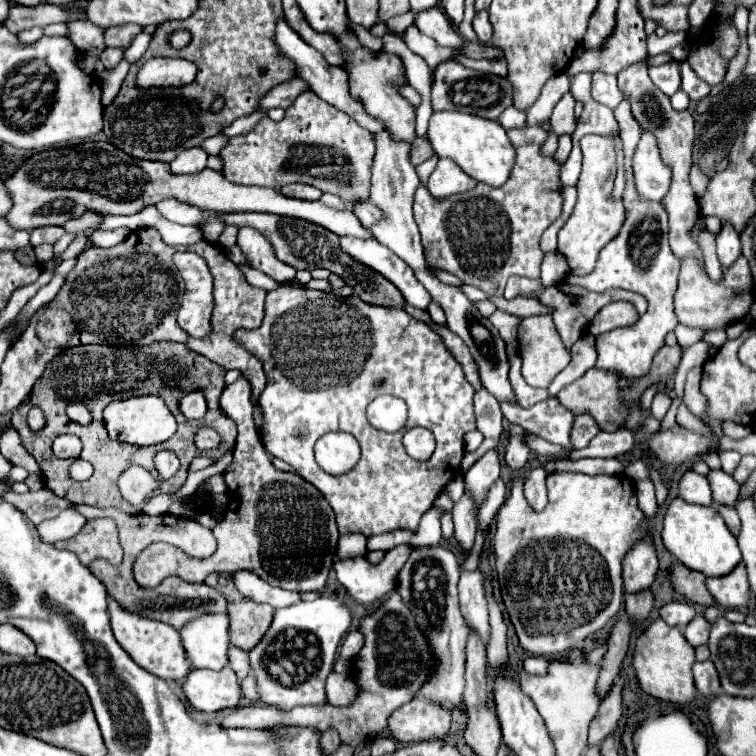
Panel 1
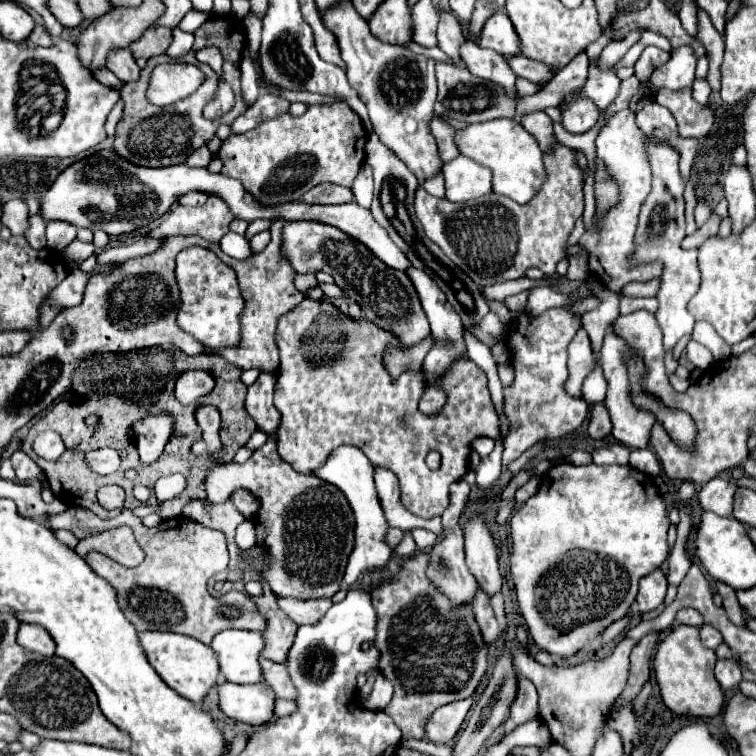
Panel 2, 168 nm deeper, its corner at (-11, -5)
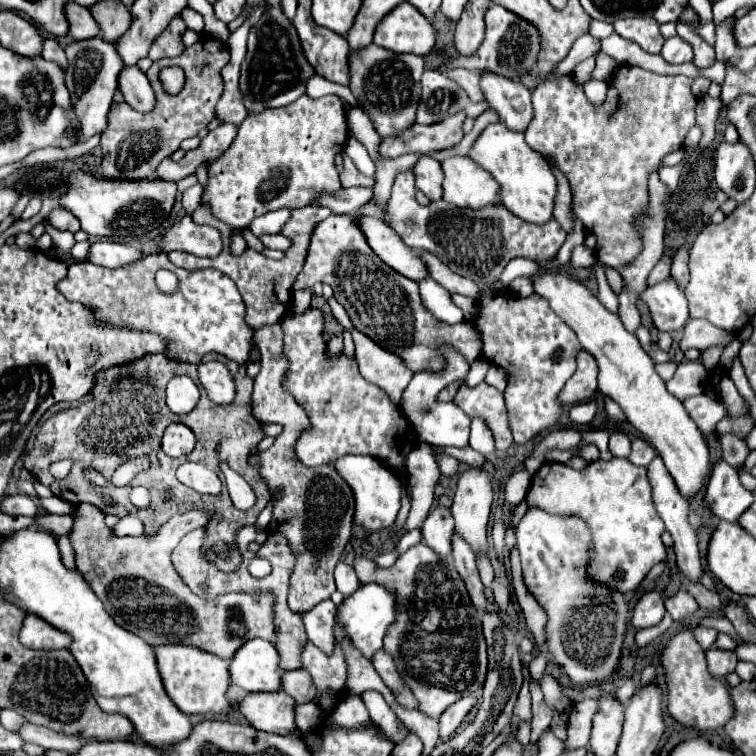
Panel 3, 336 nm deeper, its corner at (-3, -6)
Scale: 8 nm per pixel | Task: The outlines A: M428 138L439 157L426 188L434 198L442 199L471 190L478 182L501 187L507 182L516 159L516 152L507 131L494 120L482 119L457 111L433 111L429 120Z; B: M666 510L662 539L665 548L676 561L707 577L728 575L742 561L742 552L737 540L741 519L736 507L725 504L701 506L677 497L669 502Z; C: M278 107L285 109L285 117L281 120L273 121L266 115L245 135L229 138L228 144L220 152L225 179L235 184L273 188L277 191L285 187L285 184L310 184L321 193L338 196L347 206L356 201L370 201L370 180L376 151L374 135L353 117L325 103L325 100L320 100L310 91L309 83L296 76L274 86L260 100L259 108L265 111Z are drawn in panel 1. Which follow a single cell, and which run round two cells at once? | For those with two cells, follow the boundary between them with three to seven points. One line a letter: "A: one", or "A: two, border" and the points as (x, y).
A: two, border (439, 159), (441, 157), (449, 157), (478, 181)
B: two, border (714, 505), (713, 508), (722, 517), (726, 527), (736, 537)
C: two, border (309, 91), (302, 92), (285, 109)

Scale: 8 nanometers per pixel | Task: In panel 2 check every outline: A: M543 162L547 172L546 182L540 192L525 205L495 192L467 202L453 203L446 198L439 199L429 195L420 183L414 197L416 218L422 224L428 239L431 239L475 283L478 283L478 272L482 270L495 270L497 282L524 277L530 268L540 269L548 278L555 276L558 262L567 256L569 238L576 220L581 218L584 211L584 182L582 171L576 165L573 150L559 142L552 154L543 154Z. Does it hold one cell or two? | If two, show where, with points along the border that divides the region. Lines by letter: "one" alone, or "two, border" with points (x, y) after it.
A: one

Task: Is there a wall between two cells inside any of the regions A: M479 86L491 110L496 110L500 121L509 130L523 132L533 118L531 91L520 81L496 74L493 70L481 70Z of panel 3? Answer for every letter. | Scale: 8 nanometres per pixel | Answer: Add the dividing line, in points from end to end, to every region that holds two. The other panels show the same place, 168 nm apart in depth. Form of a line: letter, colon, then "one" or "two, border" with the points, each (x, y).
A: one

